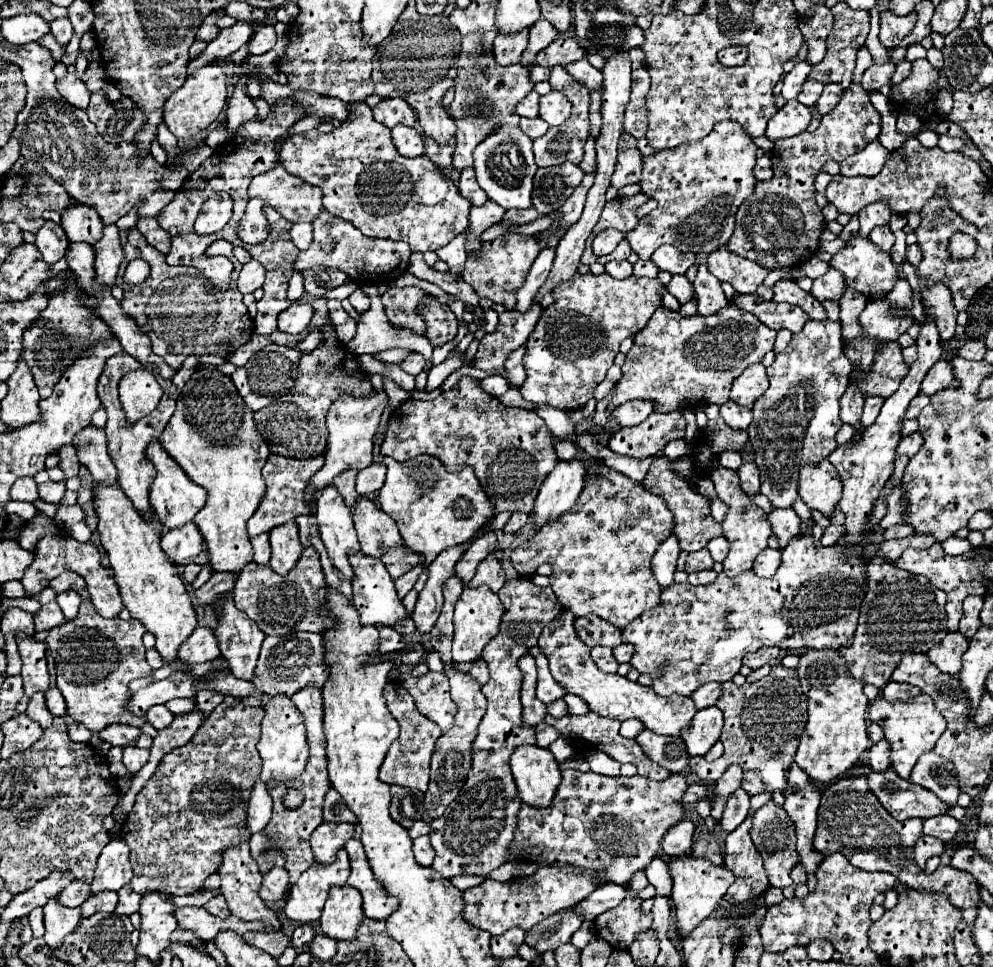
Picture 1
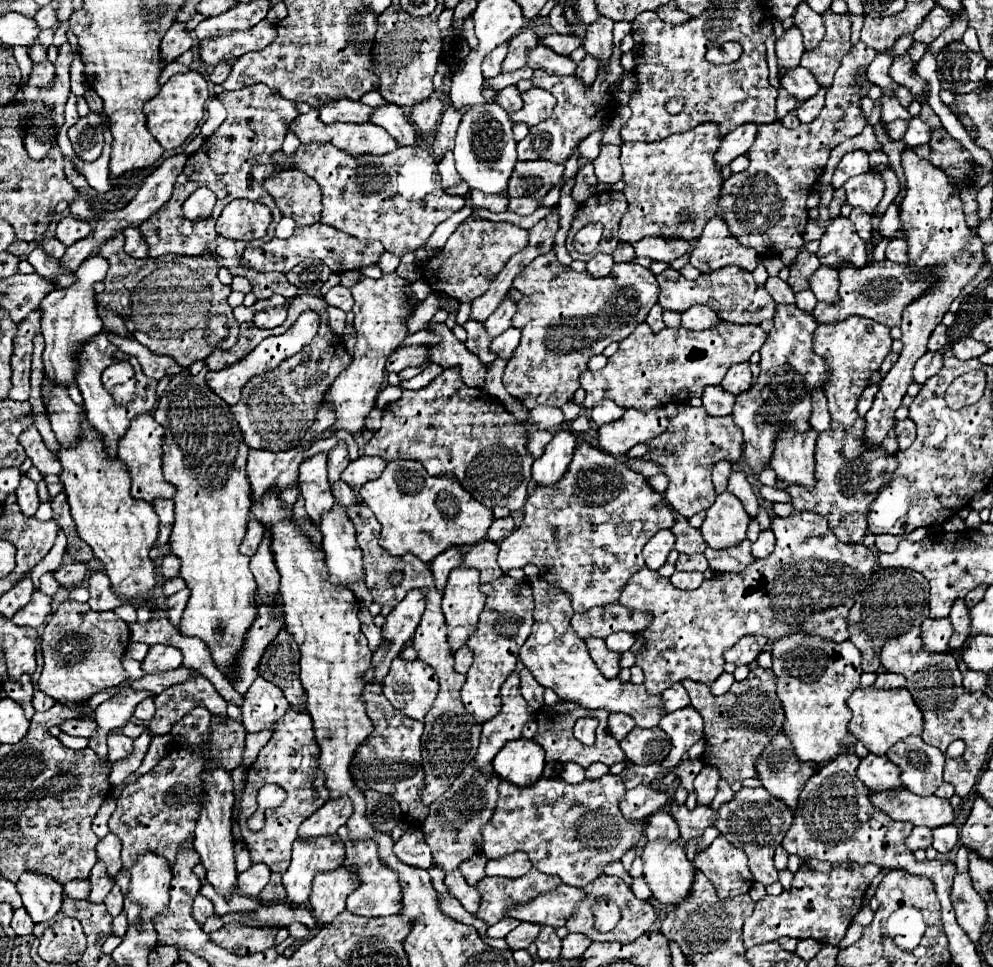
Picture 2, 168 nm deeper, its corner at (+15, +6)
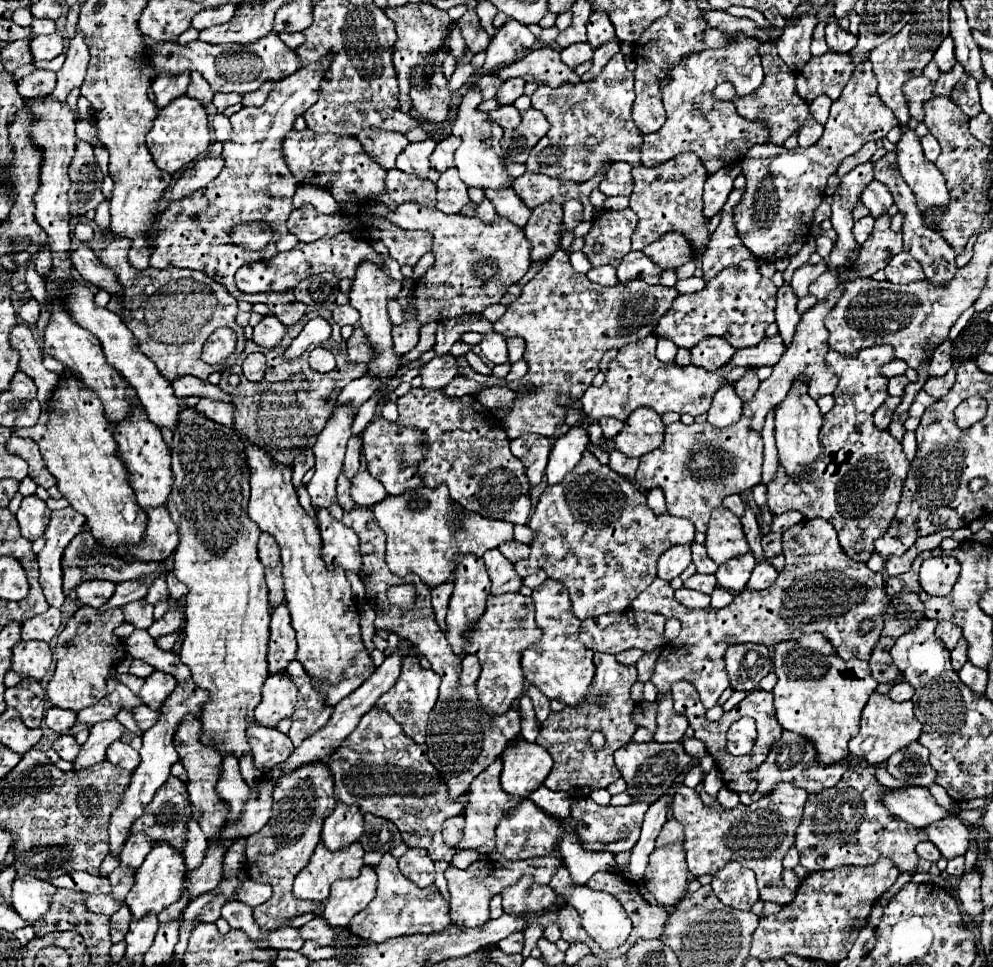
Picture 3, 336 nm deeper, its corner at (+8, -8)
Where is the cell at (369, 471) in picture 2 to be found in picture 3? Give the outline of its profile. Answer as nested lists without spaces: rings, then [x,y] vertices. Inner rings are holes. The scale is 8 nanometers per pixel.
[[[360,470],[354,478],[352,478],[352,486],[350,486],[350,496],[356,504],[360,506],[374,506],[376,502],[380,502],[386,496],[384,486],[380,484],[380,480],[372,478],[368,474],[368,470]]]

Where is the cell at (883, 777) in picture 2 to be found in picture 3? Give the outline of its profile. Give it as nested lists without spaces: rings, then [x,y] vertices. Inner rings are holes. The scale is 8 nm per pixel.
[[[904,786],[904,788],[886,788],[882,794],[882,804],[900,820],[924,828],[932,822],[946,816],[946,810],[940,808],[928,788]]]

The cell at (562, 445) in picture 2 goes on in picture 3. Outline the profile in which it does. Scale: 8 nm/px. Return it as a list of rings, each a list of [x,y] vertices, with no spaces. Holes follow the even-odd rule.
[[[578,426],[570,428],[568,434],[556,438],[552,452],[550,452],[548,468],[546,468],[548,484],[558,484],[560,480],[564,480],[566,474],[570,474],[576,468],[588,442],[590,442],[588,432]]]

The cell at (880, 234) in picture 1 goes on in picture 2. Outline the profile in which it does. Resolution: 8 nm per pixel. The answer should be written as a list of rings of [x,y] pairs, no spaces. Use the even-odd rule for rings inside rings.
[[[853,208],[851,214],[849,214],[849,220],[855,224],[859,236],[861,236],[865,242],[869,242],[869,240],[871,240],[871,230],[873,230],[873,226],[871,226],[871,216],[869,216],[867,212],[863,212],[861,208]]]

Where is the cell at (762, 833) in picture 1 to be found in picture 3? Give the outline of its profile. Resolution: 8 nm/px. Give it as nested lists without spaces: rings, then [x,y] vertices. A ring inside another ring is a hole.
[[[780,784],[772,794],[752,802],[750,806],[738,804],[734,810],[722,810],[718,802],[704,806],[692,788],[680,786],[672,798],[672,812],[686,832],[684,850],[688,858],[688,870],[694,876],[706,872],[714,874],[728,860],[736,860],[738,864],[754,870],[760,898],[764,902],[792,902],[794,892],[782,884],[782,858],[786,856],[788,848],[794,846],[794,834],[802,818],[806,796],[808,794],[796,786]]]

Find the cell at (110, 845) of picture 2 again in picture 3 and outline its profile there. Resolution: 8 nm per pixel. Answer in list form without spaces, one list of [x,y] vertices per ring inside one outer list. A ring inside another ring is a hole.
[[[136,834],[136,836],[128,836],[122,852],[120,852],[120,864],[128,866],[130,870],[138,870],[140,864],[144,862],[146,854],[152,848],[152,840],[146,834]]]

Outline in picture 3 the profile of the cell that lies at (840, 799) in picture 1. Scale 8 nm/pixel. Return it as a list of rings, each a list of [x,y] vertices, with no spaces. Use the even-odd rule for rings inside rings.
[[[870,766],[866,770],[848,768],[844,772],[844,778],[836,786],[820,792],[820,794],[808,796],[802,822],[796,830],[796,850],[800,852],[800,864],[808,872],[818,872],[818,870],[834,870],[838,866],[872,866],[880,858],[888,858],[896,864],[896,868],[900,872],[916,872],[918,856],[916,856],[914,848],[918,842],[926,840],[926,836],[920,834],[912,824],[902,822],[896,816],[892,816],[880,804],[882,790],[884,790],[884,786],[878,784],[878,780],[874,778],[874,768]]]

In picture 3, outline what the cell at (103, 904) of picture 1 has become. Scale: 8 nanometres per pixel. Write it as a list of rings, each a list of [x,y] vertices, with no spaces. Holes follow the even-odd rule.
[[[120,864],[120,866],[108,876],[108,880],[110,880],[110,886],[112,886],[110,896],[112,896],[114,900],[118,900],[118,902],[124,902],[126,894],[130,892],[130,888],[132,888],[132,884],[134,884],[134,872],[128,870],[128,866],[122,866],[122,864]]]

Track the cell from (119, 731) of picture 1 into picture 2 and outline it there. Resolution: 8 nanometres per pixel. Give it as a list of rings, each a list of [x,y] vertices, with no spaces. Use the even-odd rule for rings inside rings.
[[[65,720],[59,730],[69,734],[69,736],[83,736],[83,738],[89,738],[93,732],[95,732],[97,724],[93,724],[93,720]]]

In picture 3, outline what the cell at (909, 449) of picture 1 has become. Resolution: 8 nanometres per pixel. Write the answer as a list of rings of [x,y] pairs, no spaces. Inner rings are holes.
[[[906,432],[904,434],[904,438],[902,438],[902,448],[904,448],[904,454],[906,454],[906,458],[912,462],[912,458],[914,458],[914,454],[916,454],[916,434],[914,432]]]

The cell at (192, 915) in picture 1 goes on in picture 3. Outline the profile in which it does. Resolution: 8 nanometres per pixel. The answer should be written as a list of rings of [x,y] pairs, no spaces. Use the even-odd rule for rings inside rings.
[[[320,916],[312,918],[308,924],[298,928],[298,932],[304,940],[312,940],[320,946],[330,946],[330,944],[334,944],[334,938],[336,938],[336,928],[328,926],[328,922],[324,922],[324,918],[320,918]]]

